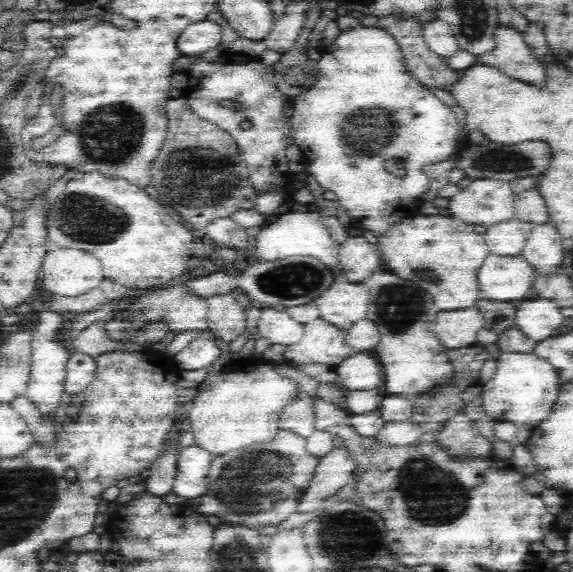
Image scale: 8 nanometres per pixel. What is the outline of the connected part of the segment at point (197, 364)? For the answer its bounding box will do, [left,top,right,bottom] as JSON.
[173,334,221,371]

